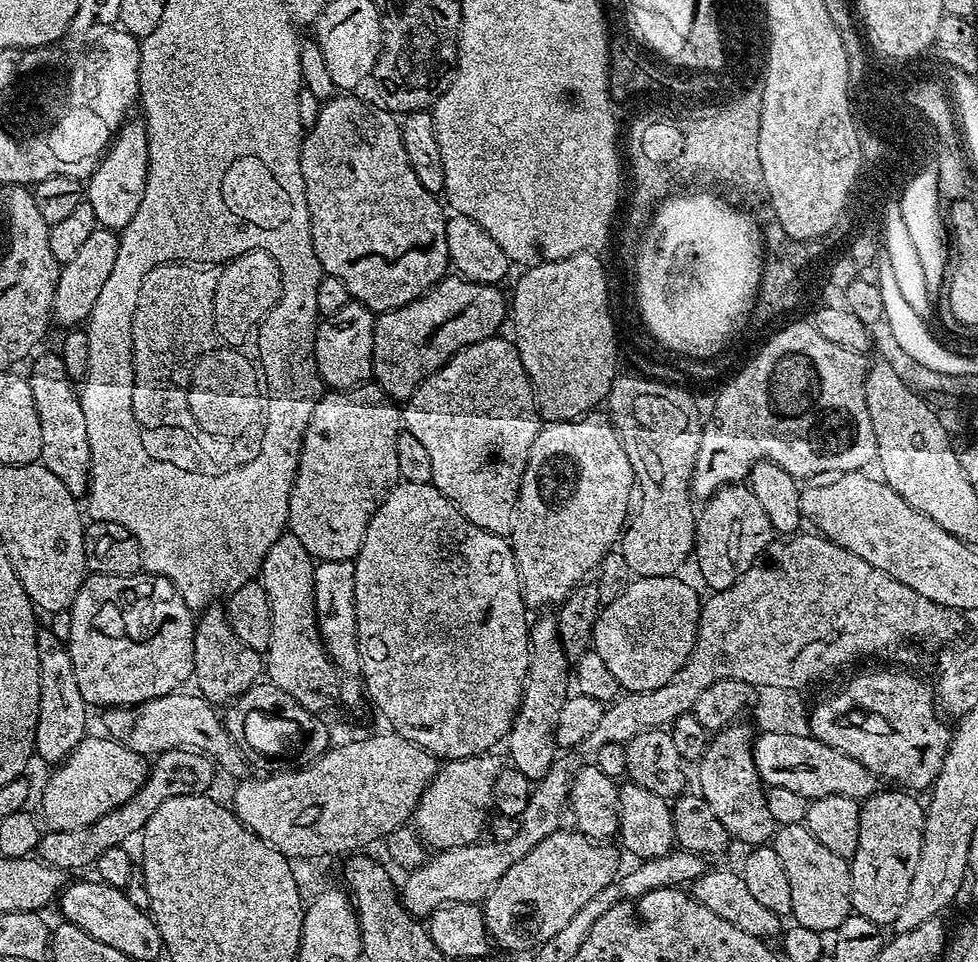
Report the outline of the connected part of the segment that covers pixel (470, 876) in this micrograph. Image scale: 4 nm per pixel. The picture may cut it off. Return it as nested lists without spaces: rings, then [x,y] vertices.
[[[553,763],[547,774],[541,780],[535,781],[530,802],[519,816],[517,833],[511,840],[498,841],[492,838],[488,840],[489,844],[477,842],[457,848],[445,848],[429,855],[423,864],[411,869],[404,880],[404,888],[402,884],[399,889],[405,910],[411,916],[428,918],[445,904],[480,904],[487,900],[502,876],[515,863],[521,862],[544,838],[562,828],[560,819],[564,812],[566,816],[573,769],[560,763]]]

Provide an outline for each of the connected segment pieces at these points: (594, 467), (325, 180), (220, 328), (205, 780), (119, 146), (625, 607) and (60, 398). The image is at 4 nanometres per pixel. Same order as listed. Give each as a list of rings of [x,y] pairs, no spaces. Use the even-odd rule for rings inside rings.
[[[593,410],[588,415],[580,417],[579,420],[557,420],[545,423],[541,427],[540,433],[534,438],[534,446],[530,446],[528,468],[522,474],[520,493],[516,503],[516,517],[512,523],[512,535],[510,537],[512,553],[516,559],[518,574],[520,575],[520,589],[524,592],[525,605],[553,604],[553,606],[559,606],[563,604],[565,598],[574,590],[574,586],[581,584],[589,574],[595,573],[599,569],[605,554],[617,547],[626,527],[626,521],[630,516],[628,503],[631,500],[633,503],[634,500],[634,485],[638,480],[638,472],[637,469],[633,468],[630,458],[626,456],[626,450],[622,446],[620,436],[616,433],[616,427],[612,424],[611,419],[604,414],[599,416],[598,413],[599,411]]]
[[[337,94],[332,99],[323,101],[318,114],[318,122],[314,122],[314,126],[307,129],[302,141],[300,165],[302,166],[304,185],[306,186],[306,202],[310,214],[314,254],[318,254],[318,262],[324,267],[324,274],[342,281],[342,286],[346,286],[349,297],[355,303],[365,304],[374,314],[389,312],[395,308],[406,306],[417,300],[418,297],[426,295],[439,280],[444,279],[450,268],[448,247],[446,246],[446,226],[448,225],[446,212],[441,201],[433,193],[428,192],[426,186],[422,186],[422,182],[418,182],[418,174],[414,174],[412,163],[406,154],[406,146],[402,146],[400,120],[387,108],[376,102],[367,104],[366,101],[359,100],[356,94]]]
[[[248,251],[223,265],[218,278],[214,308],[216,335],[225,345],[238,348],[280,300],[281,268],[277,260],[265,251]]]
[[[187,748],[161,752],[151,761],[144,784],[126,803],[102,814],[102,818],[98,818],[90,826],[65,832],[45,831],[38,842],[35,855],[52,868],[71,870],[84,868],[87,864],[88,867],[95,865],[102,850],[121,847],[125,843],[123,840],[143,833],[150,814],[154,814],[154,810],[158,810],[162,802],[179,796],[198,796],[207,793],[215,776],[218,776],[216,765],[202,752],[190,752]]]
[[[125,123],[124,127],[116,133],[103,160],[92,173],[86,184],[86,203],[94,206],[96,223],[101,228],[122,230],[138,214],[138,206],[142,206],[142,196],[146,194],[146,178],[148,177],[148,129],[143,123]]]
[[[679,575],[641,576],[633,579],[628,588],[618,594],[618,598],[614,598],[614,602],[601,607],[592,631],[592,648],[598,658],[606,662],[610,674],[618,678],[625,693],[658,690],[658,686],[666,686],[666,682],[670,682],[680,667],[688,662],[688,655],[696,645],[702,600],[696,597],[695,590],[686,581],[680,579]]]
[[[48,352],[36,365],[30,383],[34,394],[34,406],[38,406],[38,418],[42,422],[42,454],[44,467],[61,479],[66,490],[77,498],[87,497],[92,483],[92,455],[90,438],[86,438],[86,414],[82,410],[80,392],[66,374],[62,358],[55,352]]]

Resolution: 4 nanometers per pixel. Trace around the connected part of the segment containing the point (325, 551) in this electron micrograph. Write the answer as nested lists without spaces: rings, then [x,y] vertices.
[[[365,382],[356,388],[328,390],[321,395],[314,406],[314,414],[310,416],[310,426],[306,426],[304,449],[300,452],[298,470],[288,499],[287,531],[292,532],[302,546],[306,546],[313,561],[355,561],[366,538],[370,518],[374,518],[392,489],[401,483],[396,445],[401,430],[401,405],[375,382]]]

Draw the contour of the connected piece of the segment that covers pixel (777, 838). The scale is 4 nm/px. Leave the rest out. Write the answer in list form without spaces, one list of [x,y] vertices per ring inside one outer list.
[[[781,824],[776,829],[776,835],[772,837],[770,846],[778,854],[778,858],[782,858],[782,866],[786,870],[786,882],[790,882],[790,902],[792,903],[791,919],[796,919],[795,922],[799,927],[806,930],[814,930],[821,934],[835,933],[838,926],[842,926],[842,922],[846,922],[846,918],[853,915],[854,909],[852,906],[852,869],[849,861],[838,858],[838,854],[833,854],[829,848],[822,846],[822,842],[818,842],[818,838],[814,838],[814,834],[810,834],[808,825],[802,824]]]

